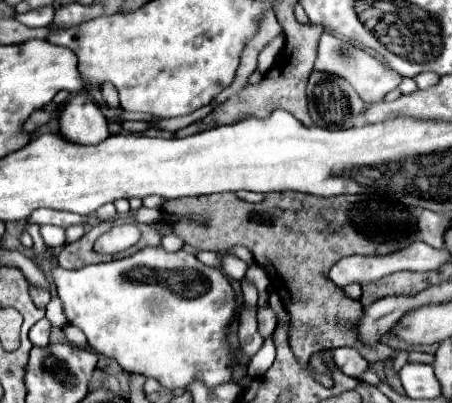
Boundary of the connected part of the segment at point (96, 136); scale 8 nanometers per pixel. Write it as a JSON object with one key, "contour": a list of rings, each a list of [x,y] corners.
{"contour":[[[75,95],[63,105],[61,135],[81,145],[93,145],[109,137],[107,119],[91,95]]]}

